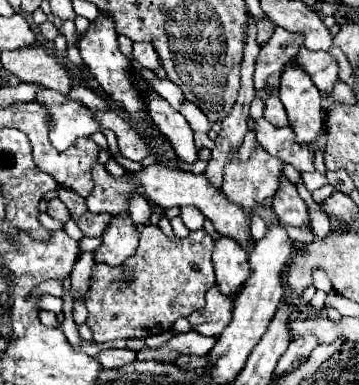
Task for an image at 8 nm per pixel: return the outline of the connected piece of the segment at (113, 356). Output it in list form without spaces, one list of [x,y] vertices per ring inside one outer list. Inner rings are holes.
[[[105,349],[101,351],[97,357],[95,357],[105,369],[117,369],[117,367],[123,367],[125,363],[131,363],[135,361],[135,351],[131,349]]]

